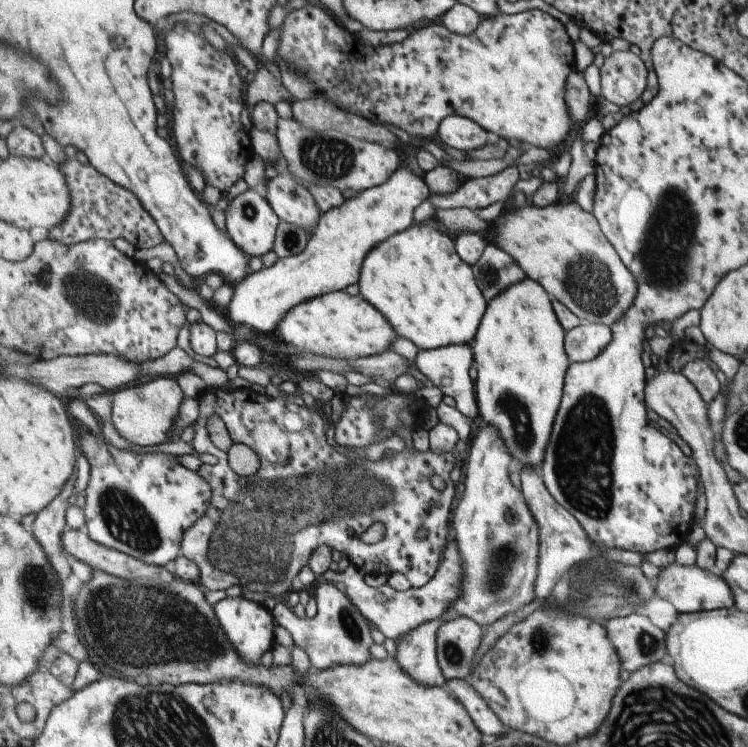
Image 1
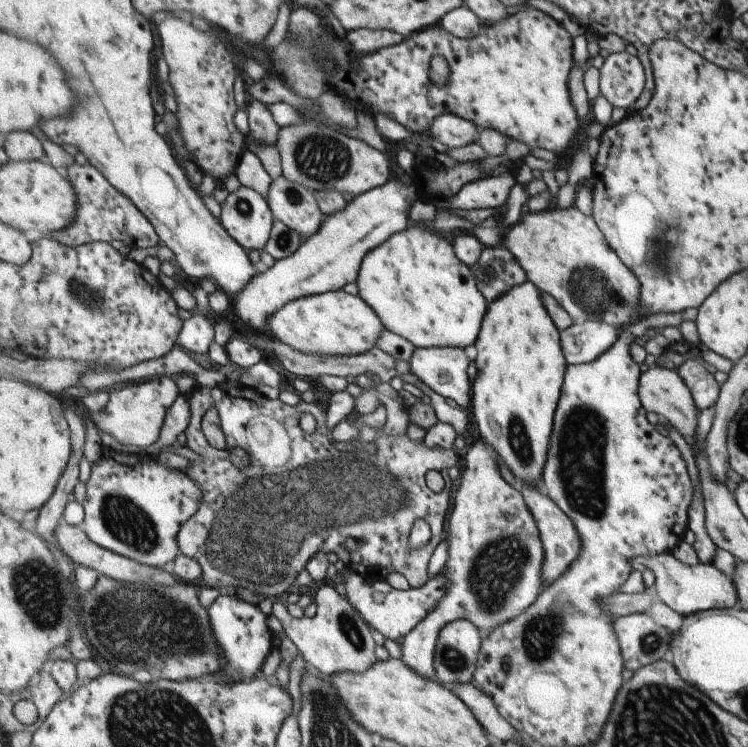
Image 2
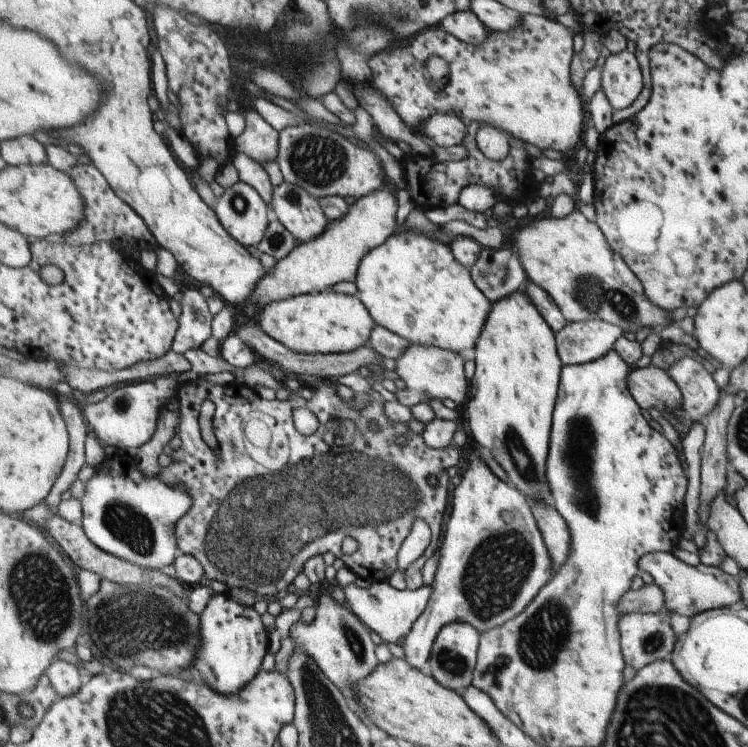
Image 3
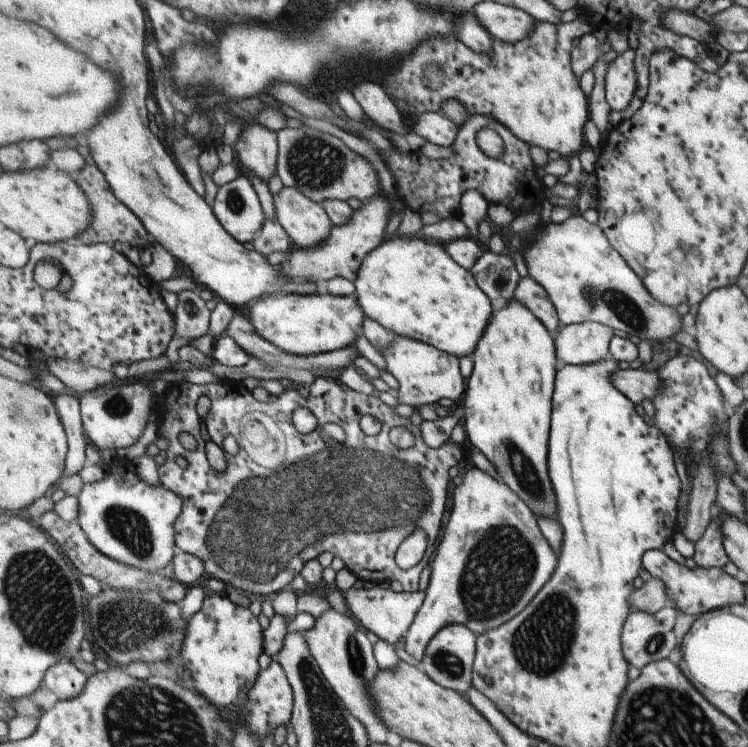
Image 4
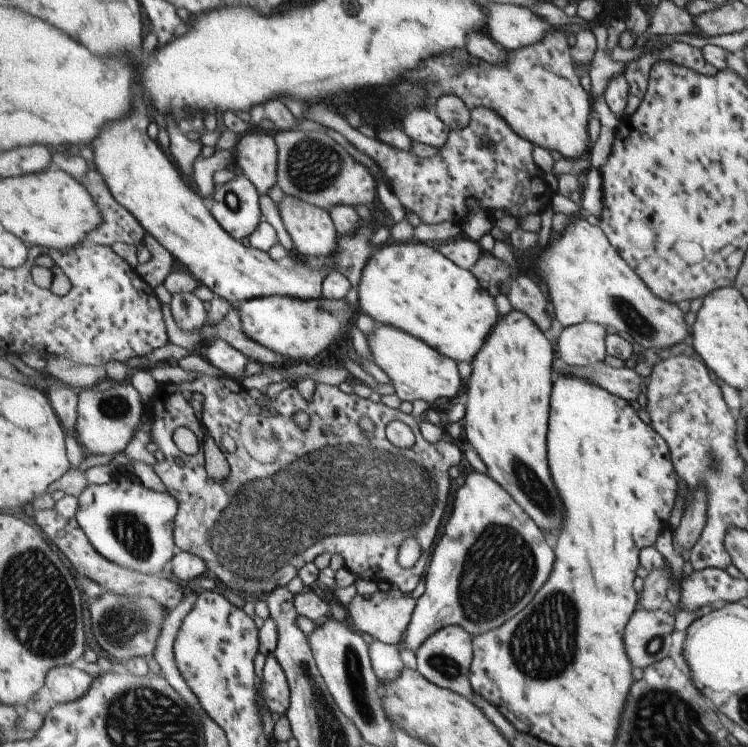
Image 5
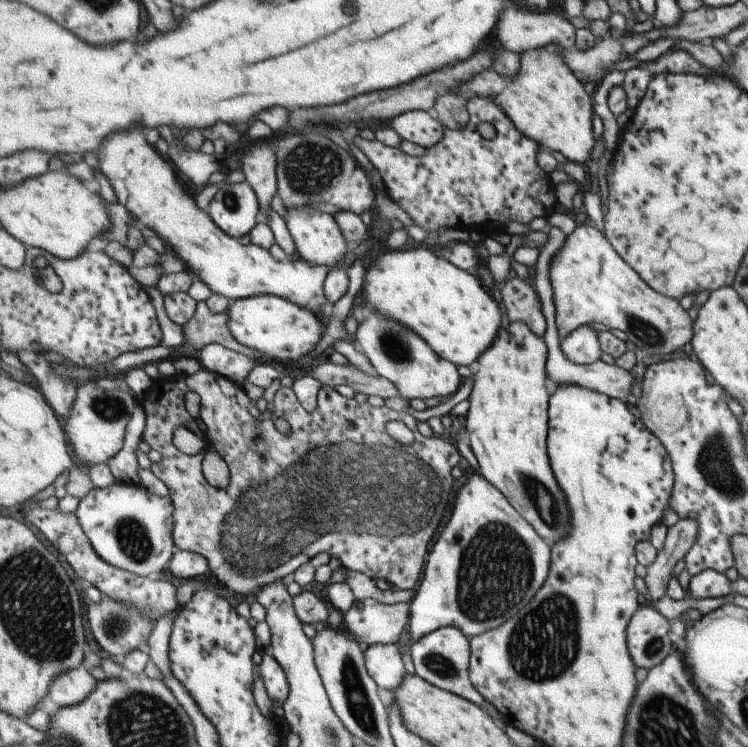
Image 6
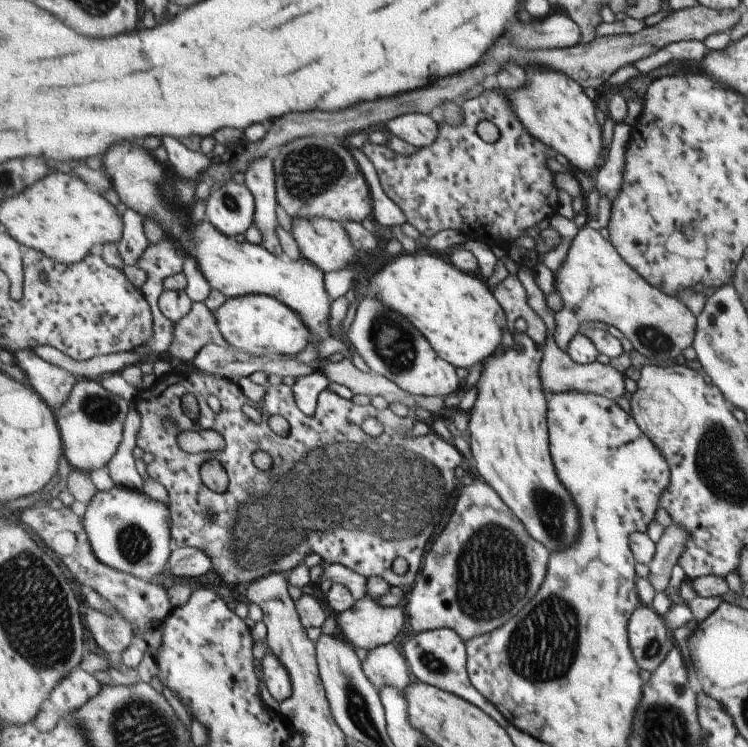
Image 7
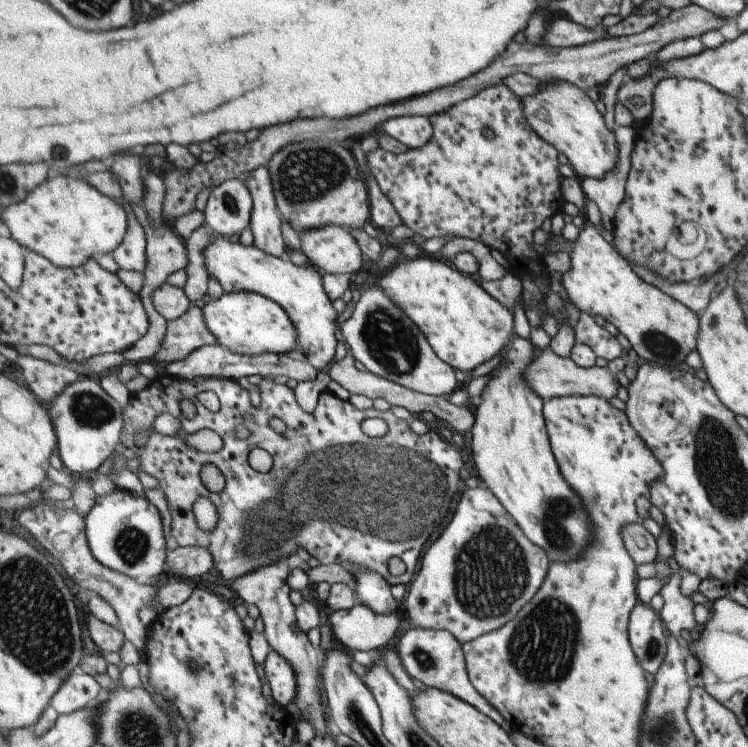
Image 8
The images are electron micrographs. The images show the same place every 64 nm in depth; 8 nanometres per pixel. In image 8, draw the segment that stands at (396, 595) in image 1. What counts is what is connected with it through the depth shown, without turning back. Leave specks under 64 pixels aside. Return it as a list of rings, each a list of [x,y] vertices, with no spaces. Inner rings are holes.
[[[358,602],[353,608],[333,611],[330,616],[332,637],[349,650],[371,652],[389,644],[399,630],[395,614],[375,614],[367,604]]]

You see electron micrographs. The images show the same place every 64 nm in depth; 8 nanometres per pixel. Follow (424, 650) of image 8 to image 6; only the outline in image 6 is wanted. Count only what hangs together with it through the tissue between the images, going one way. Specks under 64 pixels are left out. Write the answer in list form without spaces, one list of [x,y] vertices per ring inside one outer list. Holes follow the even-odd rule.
[[[443,627],[427,636],[424,636],[419,642],[410,646],[411,657],[415,666],[415,673],[423,677],[431,684],[442,688],[443,690],[457,693],[471,702],[477,703],[479,707],[486,709],[488,713],[497,721],[497,724],[504,728],[508,726],[503,715],[475,688],[470,679],[471,662],[471,642],[461,628]]]

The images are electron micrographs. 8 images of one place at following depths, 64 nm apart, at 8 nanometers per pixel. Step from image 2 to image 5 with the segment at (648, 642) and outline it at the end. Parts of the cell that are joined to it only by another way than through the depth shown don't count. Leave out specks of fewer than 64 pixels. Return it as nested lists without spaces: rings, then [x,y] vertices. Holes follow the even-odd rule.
[[[638,607],[634,615],[631,616],[630,623],[627,624],[625,634],[627,650],[629,650],[627,654],[629,654],[634,666],[644,670],[665,660],[671,654],[674,628],[674,614],[669,613],[667,609],[652,611]]]

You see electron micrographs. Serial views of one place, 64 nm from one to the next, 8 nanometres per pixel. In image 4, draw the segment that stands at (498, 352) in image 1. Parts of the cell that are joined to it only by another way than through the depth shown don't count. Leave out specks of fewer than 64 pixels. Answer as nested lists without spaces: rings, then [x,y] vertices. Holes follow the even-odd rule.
[[[512,299],[507,305],[498,304],[494,318],[487,327],[478,350],[471,356],[474,363],[472,374],[467,378],[467,390],[463,398],[464,428],[467,444],[479,450],[494,465],[505,484],[517,492],[539,516],[559,518],[558,496],[555,496],[547,466],[549,430],[554,412],[555,385],[558,383],[558,350],[555,335],[519,300]]]

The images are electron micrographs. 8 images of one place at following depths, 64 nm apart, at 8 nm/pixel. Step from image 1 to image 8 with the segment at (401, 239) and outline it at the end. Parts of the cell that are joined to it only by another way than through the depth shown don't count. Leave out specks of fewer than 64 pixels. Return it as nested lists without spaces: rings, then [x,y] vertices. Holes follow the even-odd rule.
[[[420,253],[415,258],[399,262],[387,273],[381,276],[381,287],[393,297],[393,302],[403,308],[407,316],[419,325],[419,328],[426,333],[426,337],[447,364],[463,372],[473,372],[477,366],[495,360],[501,356],[516,337],[515,316],[510,308],[501,304],[494,296],[491,296],[478,277],[467,276],[457,269],[449,260],[438,255],[427,255]]]

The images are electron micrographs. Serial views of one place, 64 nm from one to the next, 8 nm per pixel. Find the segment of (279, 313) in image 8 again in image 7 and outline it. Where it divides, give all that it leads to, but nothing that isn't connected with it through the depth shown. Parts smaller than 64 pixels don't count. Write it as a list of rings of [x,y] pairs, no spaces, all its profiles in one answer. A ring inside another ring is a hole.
[[[245,295],[228,297],[219,310],[213,311],[219,320],[225,340],[231,347],[248,352],[253,356],[295,357],[309,343],[314,342],[314,333],[307,328],[307,322],[290,305],[269,295]]]

